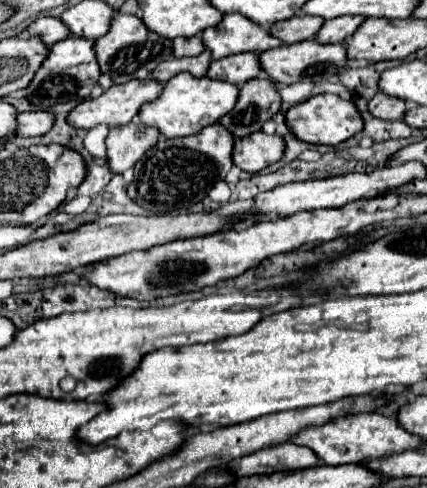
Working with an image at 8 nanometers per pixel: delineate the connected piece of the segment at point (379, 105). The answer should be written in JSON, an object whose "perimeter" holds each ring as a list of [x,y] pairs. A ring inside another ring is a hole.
{"perimeter":[[[382,92],[376,94],[374,100],[370,100],[368,108],[380,120],[402,120],[402,116],[406,116],[406,102],[394,100],[392,96],[386,96]]]}

